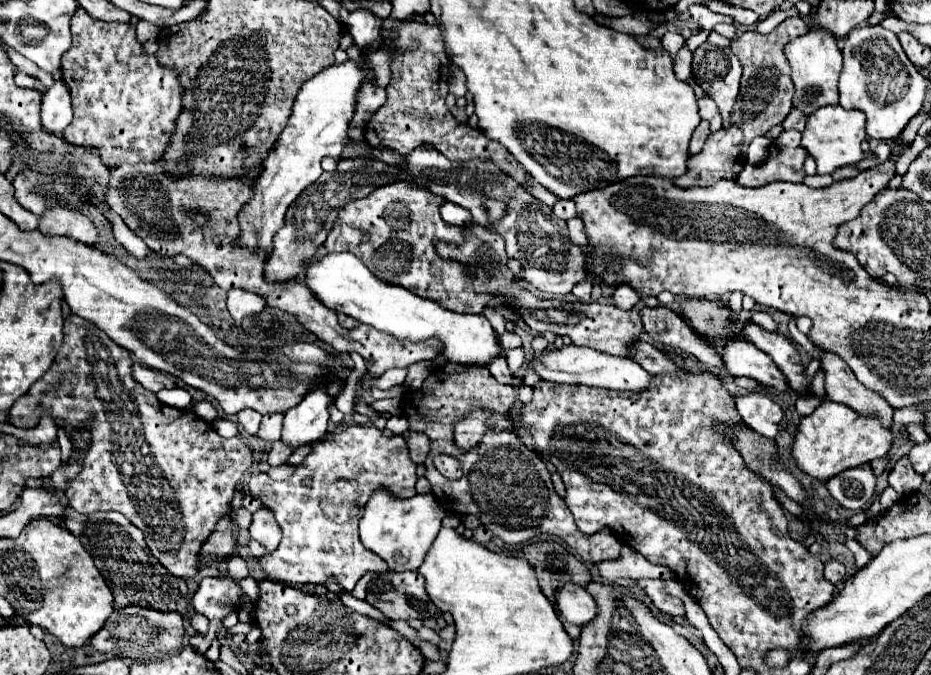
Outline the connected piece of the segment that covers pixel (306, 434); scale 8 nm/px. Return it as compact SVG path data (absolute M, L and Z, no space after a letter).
M319 384L315 390L311 390L303 398L303 402L299 406L291 408L285 414L281 440L287 442L287 446L293 446L293 450L321 440L327 432L329 402L331 402L331 398L325 392L325 386Z

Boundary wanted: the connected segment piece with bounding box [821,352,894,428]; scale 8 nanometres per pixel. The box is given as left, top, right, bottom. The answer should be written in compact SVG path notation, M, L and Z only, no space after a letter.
M823 352L821 366L825 368L825 390L829 400L851 406L857 414L877 414L881 426L893 426L894 409L877 392L865 388L837 354Z

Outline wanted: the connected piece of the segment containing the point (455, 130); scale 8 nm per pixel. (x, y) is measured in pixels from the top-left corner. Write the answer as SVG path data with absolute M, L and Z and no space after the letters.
M417 14L407 22L396 24L398 38L395 46L405 50L405 54L393 54L393 78L387 86L387 102L365 124L365 142L373 148L391 148L401 156L409 154L421 144L431 144L449 160L491 160L503 174L523 184L527 170L499 142L487 140L483 132L459 124L445 106L451 62L445 54L441 30L436 25L425 23L423 17Z

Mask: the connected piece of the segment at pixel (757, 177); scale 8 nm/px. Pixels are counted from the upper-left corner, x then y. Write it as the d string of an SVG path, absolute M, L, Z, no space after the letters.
M783 130L777 138L779 146L777 152L771 152L763 164L745 166L737 176L739 186L759 188L769 182L787 180L801 184L805 178L803 162L807 158L805 150L801 148L801 132L797 130Z

